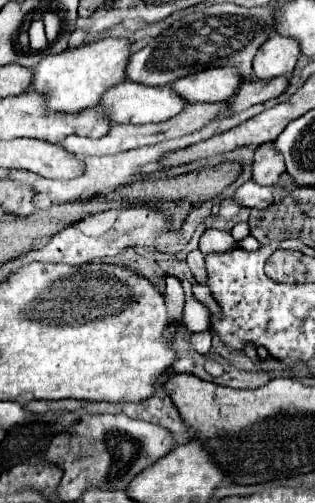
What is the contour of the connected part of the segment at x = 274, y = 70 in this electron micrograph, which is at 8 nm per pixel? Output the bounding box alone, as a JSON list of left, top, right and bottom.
[254,36,298,80]

